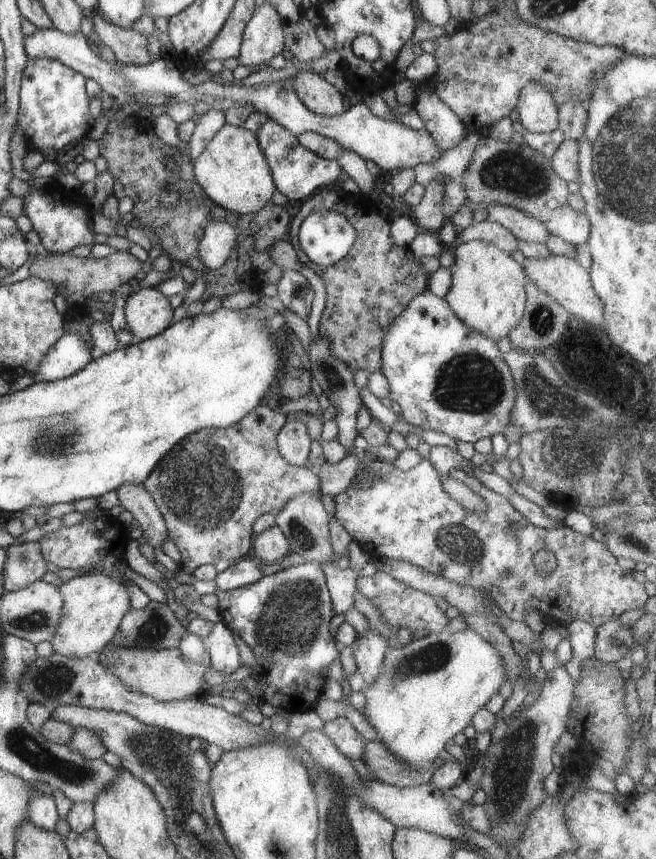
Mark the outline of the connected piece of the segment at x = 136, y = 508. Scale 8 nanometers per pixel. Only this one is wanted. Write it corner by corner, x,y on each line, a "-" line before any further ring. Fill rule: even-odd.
143,483
123,484
116,490
122,508
129,510
142,527
142,541
161,549
161,542
167,537
164,517

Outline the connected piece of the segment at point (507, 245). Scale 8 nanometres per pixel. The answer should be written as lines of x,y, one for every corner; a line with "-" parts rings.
479,221
457,232
456,246
460,242
484,241
510,253
517,249
518,240
512,231
492,221

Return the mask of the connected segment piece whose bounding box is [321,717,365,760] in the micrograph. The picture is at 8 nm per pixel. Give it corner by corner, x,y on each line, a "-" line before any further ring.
336,717
334,720
326,721
321,731
344,756
356,760
362,754
365,738
347,718

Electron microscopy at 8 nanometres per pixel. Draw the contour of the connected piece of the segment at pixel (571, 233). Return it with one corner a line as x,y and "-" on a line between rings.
487,136
487,139
473,150
471,164
463,172
461,182
464,185
468,202
478,206
496,203
517,208
524,214
544,223
549,234
559,236
576,248
586,244
590,236
591,224
588,217
569,205
568,183
557,175
552,158
544,156
543,153
526,143
518,144
511,140
503,141

